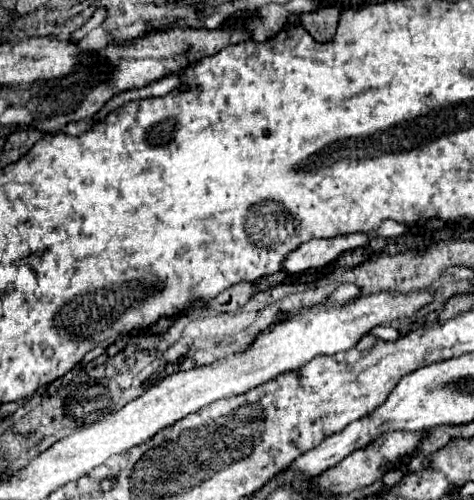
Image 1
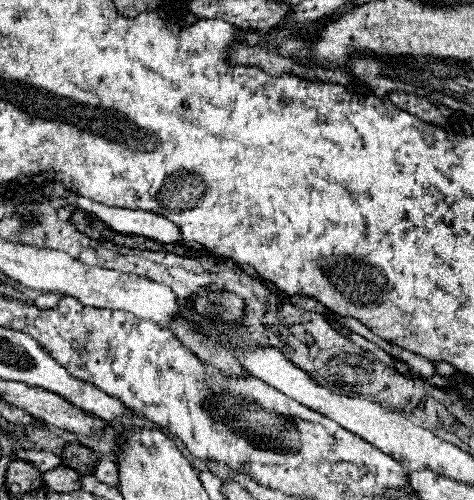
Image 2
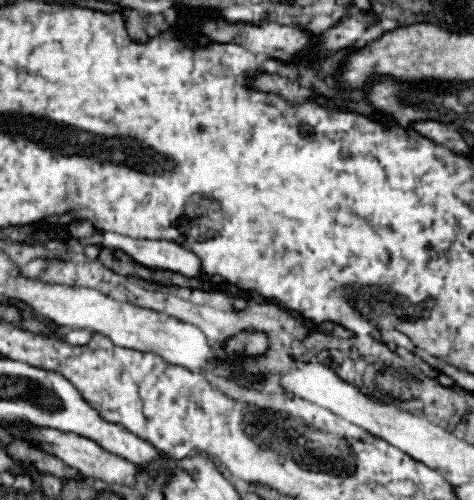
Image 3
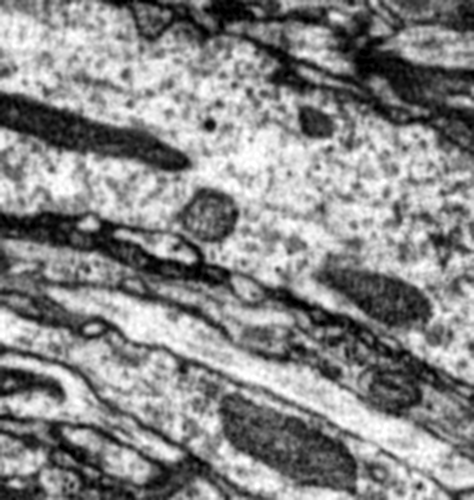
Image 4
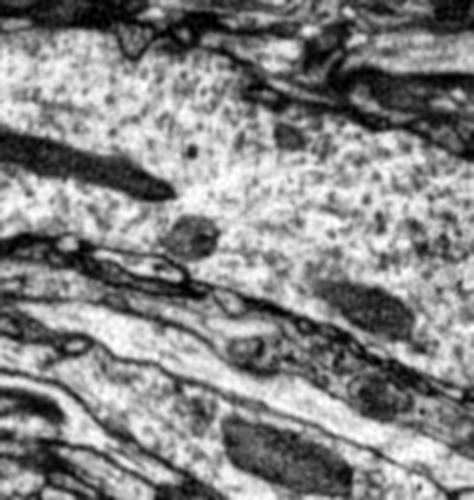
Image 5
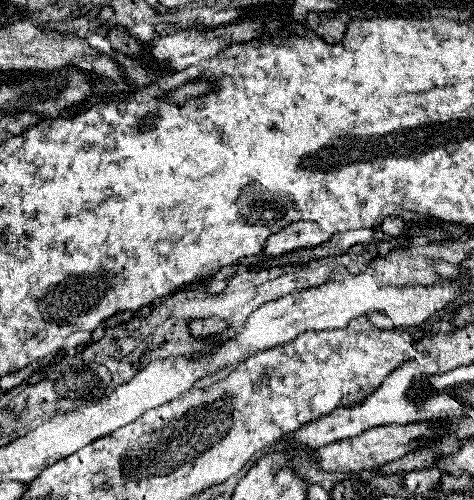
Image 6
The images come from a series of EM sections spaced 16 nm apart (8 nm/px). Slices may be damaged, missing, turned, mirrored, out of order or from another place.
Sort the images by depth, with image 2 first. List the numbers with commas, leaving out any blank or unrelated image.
2, 3, 6, 5, 4, 1

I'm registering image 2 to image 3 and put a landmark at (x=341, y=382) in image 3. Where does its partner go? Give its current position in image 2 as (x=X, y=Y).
(x=294, y=365)

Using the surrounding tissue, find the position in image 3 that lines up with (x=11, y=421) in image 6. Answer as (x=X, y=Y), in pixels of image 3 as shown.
(x=470, y=423)

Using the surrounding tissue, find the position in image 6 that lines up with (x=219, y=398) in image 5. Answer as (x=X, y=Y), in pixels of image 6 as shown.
(x=240, y=368)

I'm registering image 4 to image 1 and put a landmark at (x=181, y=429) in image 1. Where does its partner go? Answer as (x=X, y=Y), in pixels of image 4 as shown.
(x=303, y=419)

